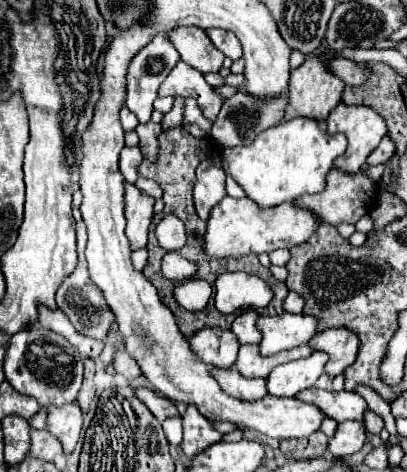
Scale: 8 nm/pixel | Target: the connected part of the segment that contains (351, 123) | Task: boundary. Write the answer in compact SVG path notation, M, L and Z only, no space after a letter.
M338 104L326 120L326 132L346 136L348 148L334 160L334 168L344 174L354 174L366 164L370 152L386 136L386 122L372 108Z

